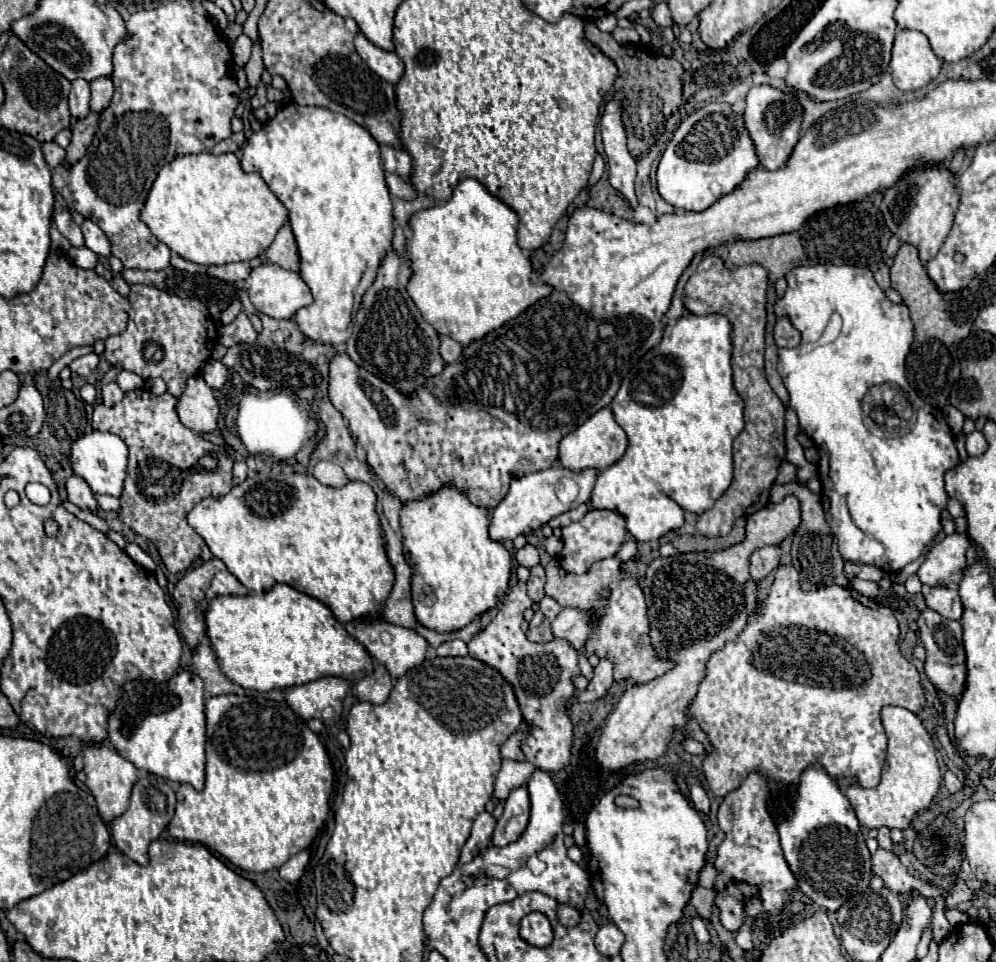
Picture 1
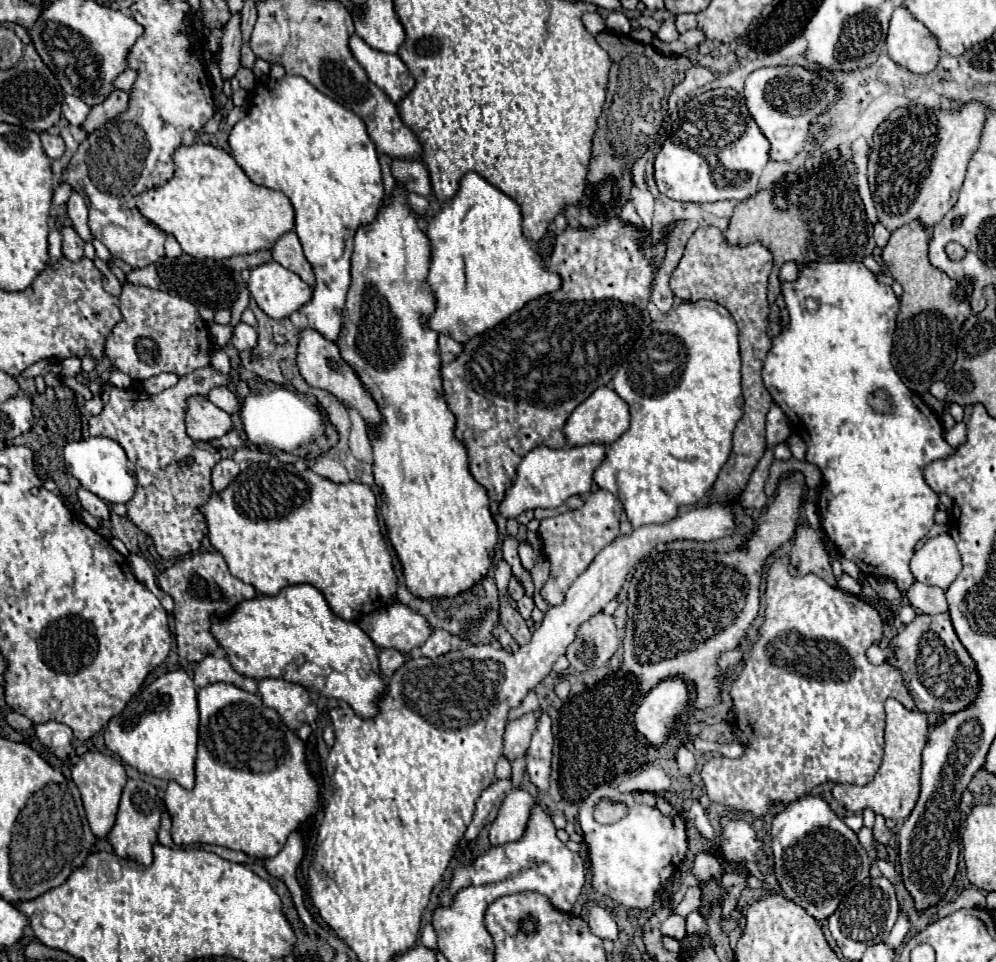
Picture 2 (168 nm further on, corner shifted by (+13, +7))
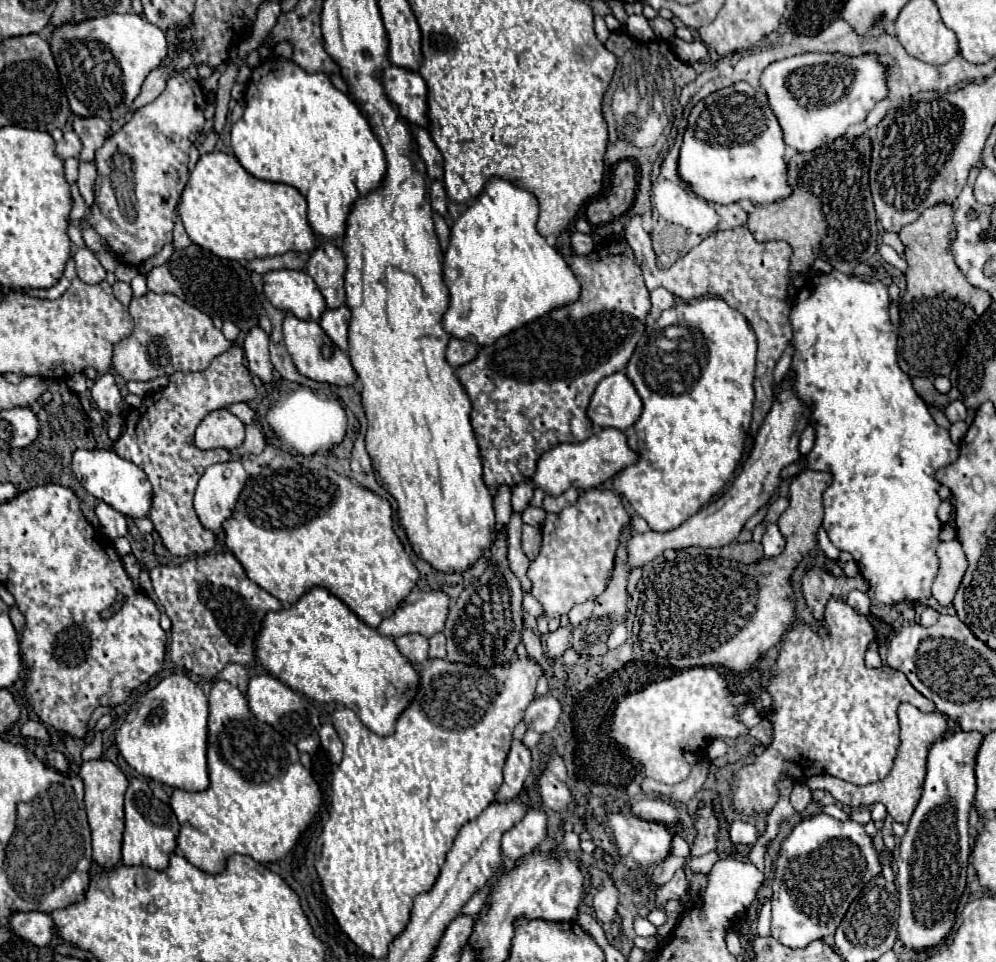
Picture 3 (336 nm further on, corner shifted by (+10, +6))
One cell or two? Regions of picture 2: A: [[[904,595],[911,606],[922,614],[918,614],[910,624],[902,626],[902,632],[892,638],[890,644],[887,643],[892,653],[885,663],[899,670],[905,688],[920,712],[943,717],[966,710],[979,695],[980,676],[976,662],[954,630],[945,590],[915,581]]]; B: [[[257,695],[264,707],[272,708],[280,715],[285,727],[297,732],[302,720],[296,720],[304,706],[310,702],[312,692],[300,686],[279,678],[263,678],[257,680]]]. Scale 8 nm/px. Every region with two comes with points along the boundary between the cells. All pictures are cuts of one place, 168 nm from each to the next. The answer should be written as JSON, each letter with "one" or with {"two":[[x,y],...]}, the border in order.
{"A":{"two":[[948,613],[935,614],[922,614]]},"B":"one"}

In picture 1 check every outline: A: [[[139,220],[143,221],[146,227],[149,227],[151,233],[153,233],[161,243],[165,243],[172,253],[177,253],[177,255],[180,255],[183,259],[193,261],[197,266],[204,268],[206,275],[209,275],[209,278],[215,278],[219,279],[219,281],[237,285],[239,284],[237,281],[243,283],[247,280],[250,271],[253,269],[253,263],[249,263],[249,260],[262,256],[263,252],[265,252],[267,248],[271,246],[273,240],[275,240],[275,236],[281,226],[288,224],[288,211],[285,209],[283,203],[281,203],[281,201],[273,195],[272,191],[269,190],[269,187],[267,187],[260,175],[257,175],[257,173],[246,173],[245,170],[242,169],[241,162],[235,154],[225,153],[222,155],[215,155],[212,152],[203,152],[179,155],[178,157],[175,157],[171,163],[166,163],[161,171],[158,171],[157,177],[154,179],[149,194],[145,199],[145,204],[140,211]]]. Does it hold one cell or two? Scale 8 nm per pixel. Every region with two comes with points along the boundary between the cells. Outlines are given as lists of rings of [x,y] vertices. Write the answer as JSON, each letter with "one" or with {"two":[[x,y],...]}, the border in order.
{"A":{"two":[[248,261],[233,261],[203,267]]}}

